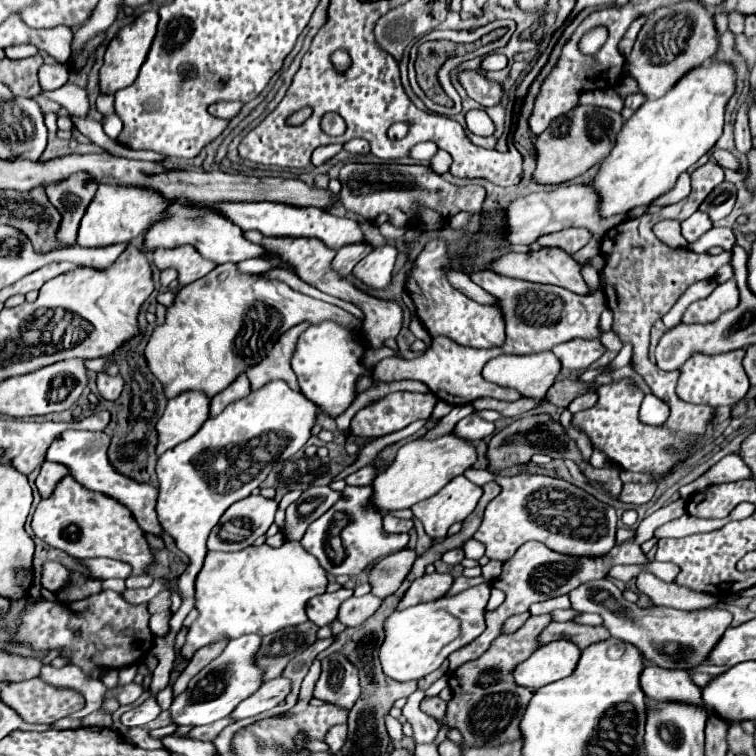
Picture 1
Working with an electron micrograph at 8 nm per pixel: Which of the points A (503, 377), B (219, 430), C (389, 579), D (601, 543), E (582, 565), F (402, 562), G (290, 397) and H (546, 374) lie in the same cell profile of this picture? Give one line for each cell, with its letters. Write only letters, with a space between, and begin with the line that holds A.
A H
B G
C F
D
E

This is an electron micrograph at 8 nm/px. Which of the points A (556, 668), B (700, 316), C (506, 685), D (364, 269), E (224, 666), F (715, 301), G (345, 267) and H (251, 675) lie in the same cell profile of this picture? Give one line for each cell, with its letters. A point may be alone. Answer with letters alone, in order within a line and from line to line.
A
B F
C
D
E H
G

